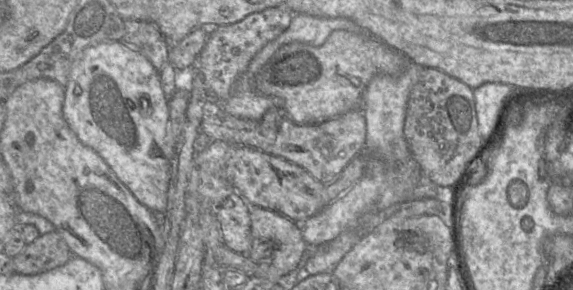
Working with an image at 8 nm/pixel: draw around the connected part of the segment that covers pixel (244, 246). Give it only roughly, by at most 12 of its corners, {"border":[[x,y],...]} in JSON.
{"border":[[235,190],[214,208],[223,245],[243,255],[254,241],[250,206]]}

